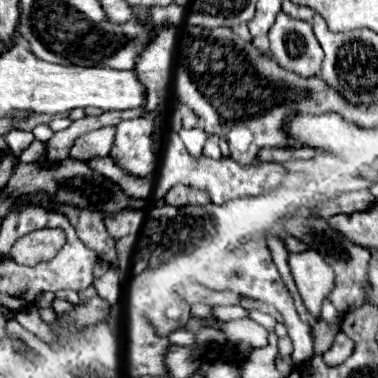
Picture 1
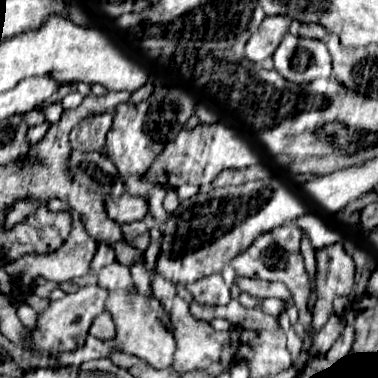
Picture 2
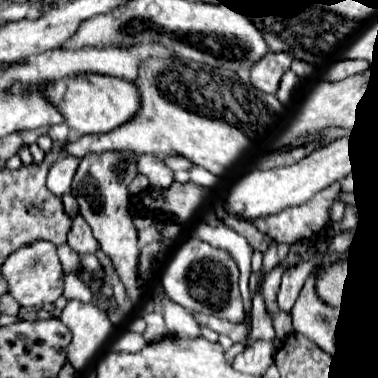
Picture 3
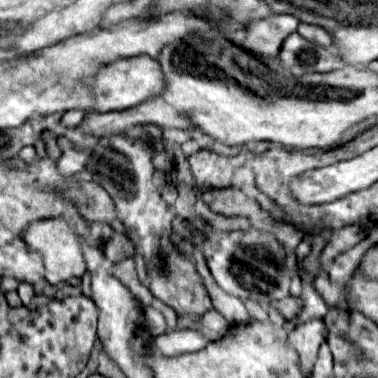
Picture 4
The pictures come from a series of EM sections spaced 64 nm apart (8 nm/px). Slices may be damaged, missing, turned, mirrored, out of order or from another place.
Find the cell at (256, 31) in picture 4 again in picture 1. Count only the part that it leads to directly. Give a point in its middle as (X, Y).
(268, 6)

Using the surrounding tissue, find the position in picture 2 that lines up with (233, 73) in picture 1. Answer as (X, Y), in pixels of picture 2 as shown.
(234, 94)

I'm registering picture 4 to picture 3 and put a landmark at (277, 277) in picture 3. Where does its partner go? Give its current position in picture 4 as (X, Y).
(329, 256)

